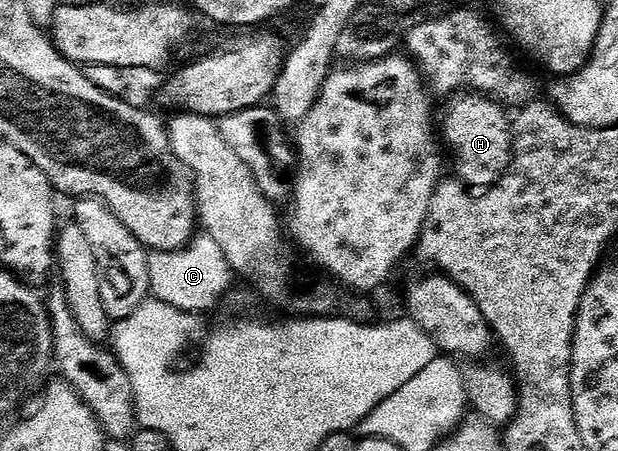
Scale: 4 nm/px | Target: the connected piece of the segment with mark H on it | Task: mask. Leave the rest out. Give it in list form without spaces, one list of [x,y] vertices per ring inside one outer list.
[[[472,91],[456,94],[448,105],[441,133],[453,155],[454,176],[471,189],[492,188],[509,169],[513,158],[511,123],[504,106]]]

